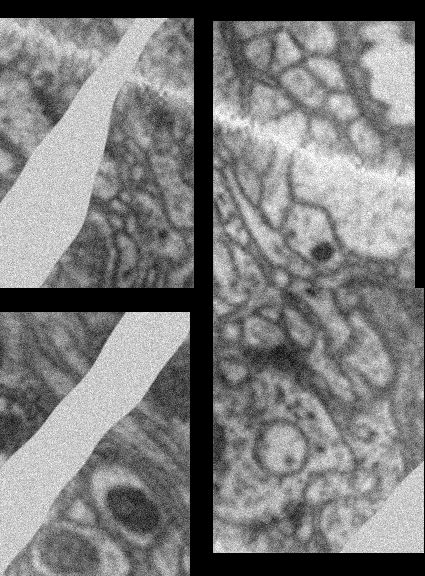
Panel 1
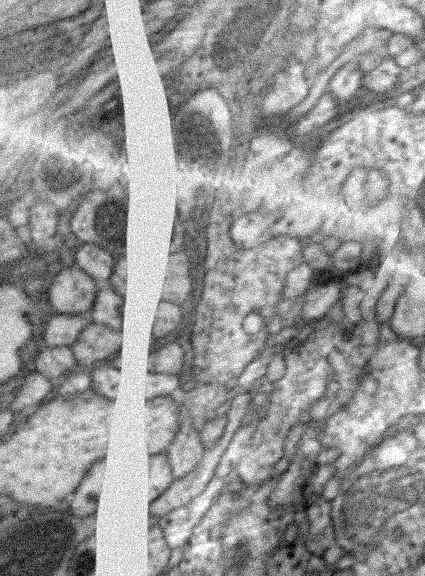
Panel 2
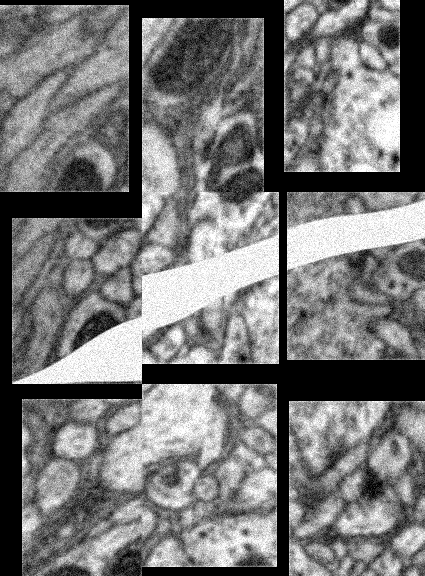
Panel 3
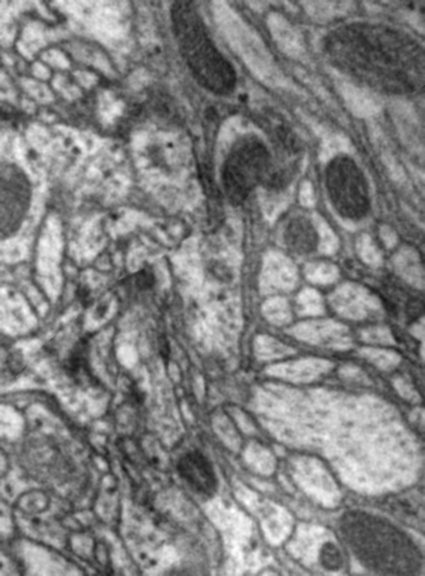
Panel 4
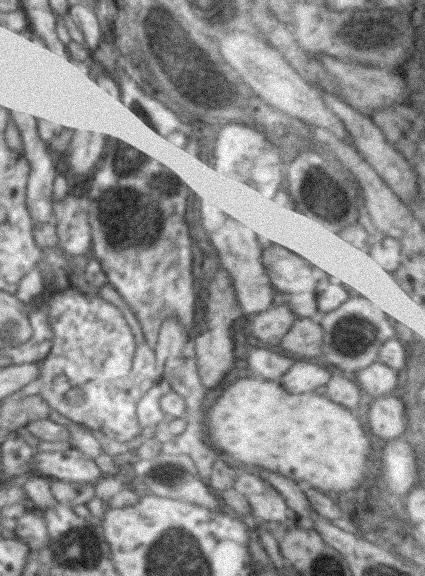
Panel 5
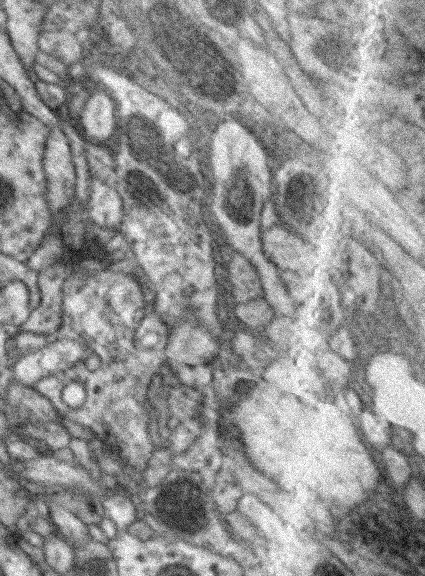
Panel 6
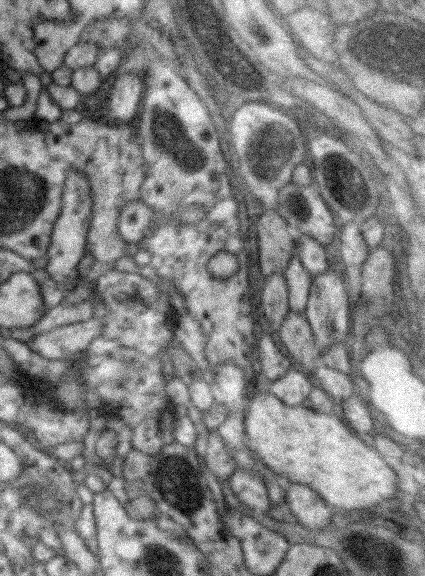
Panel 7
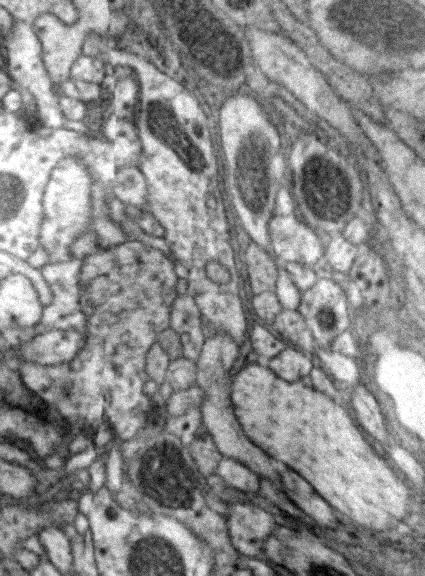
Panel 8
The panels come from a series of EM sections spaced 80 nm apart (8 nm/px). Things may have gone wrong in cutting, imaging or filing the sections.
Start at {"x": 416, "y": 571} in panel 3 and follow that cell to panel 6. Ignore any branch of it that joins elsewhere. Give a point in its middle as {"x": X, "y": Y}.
{"x": 60, "y": 556}

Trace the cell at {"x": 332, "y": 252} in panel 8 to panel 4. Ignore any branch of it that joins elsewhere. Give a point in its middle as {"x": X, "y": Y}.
{"x": 370, "y": 252}

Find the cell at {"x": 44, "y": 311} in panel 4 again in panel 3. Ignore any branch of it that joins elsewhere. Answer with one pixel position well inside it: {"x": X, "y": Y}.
{"x": 417, "y": 267}

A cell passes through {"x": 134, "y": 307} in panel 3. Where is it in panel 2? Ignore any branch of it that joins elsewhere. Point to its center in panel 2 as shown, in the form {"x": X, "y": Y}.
{"x": 101, "y": 341}

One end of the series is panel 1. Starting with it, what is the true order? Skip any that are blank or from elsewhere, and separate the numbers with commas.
1, 2, 4, 7, 8, 6, 5, 3

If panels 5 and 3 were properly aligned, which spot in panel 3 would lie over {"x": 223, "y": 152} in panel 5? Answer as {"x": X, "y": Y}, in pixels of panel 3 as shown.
{"x": 168, "y": 145}

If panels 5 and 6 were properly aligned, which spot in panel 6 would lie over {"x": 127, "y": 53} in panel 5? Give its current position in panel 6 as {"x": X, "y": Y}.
{"x": 122, "y": 59}

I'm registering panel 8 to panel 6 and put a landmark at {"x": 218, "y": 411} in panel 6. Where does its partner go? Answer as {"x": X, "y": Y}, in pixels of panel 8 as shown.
{"x": 204, "y": 384}

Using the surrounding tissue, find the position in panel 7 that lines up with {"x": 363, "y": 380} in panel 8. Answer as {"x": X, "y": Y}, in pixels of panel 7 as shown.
{"x": 357, "y": 397}

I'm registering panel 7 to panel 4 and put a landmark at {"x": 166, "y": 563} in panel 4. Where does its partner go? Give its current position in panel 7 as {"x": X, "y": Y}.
{"x": 145, "y": 574}

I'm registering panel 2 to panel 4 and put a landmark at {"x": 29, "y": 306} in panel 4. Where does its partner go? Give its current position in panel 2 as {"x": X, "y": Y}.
{"x": 400, "y": 299}

